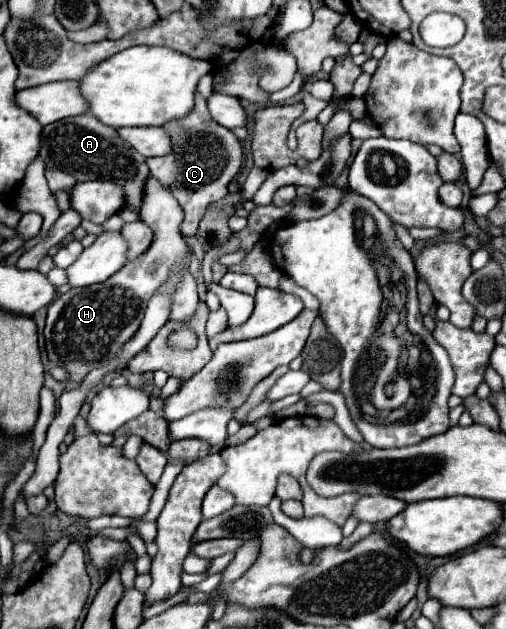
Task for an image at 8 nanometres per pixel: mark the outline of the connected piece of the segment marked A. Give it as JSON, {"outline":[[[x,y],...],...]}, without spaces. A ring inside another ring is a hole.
{"outline":[[[81,114],[73,118],[63,118],[59,122],[47,124],[41,134],[41,152],[39,152],[47,164],[47,168],[63,170],[77,178],[79,182],[83,180],[93,180],[93,178],[105,178],[121,184],[127,194],[127,204],[139,208],[141,198],[143,198],[143,182],[149,176],[149,168],[145,164],[145,158],[135,152],[125,140],[119,138],[117,130],[111,126],[101,124],[95,116],[91,114]]]}

